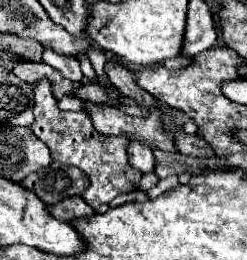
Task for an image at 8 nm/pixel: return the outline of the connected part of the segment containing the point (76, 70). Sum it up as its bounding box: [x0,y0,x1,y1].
[42,50,84,82]

